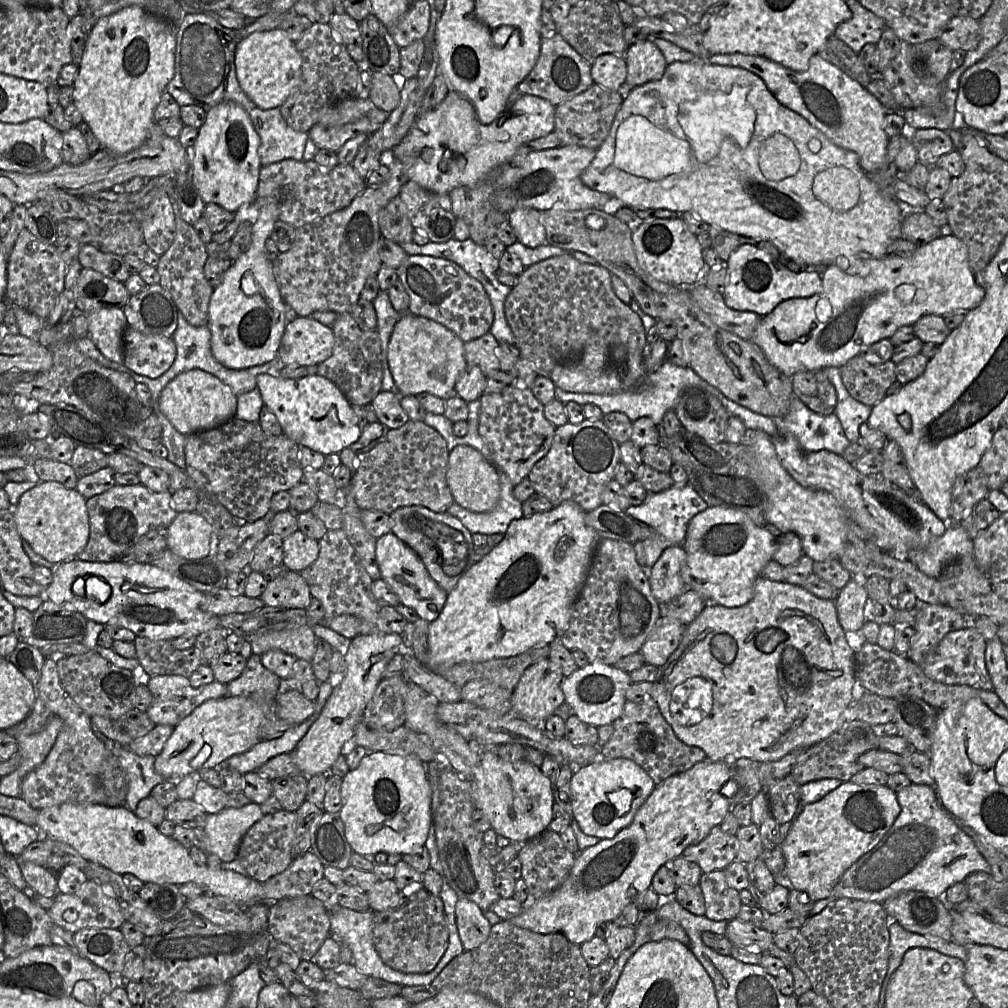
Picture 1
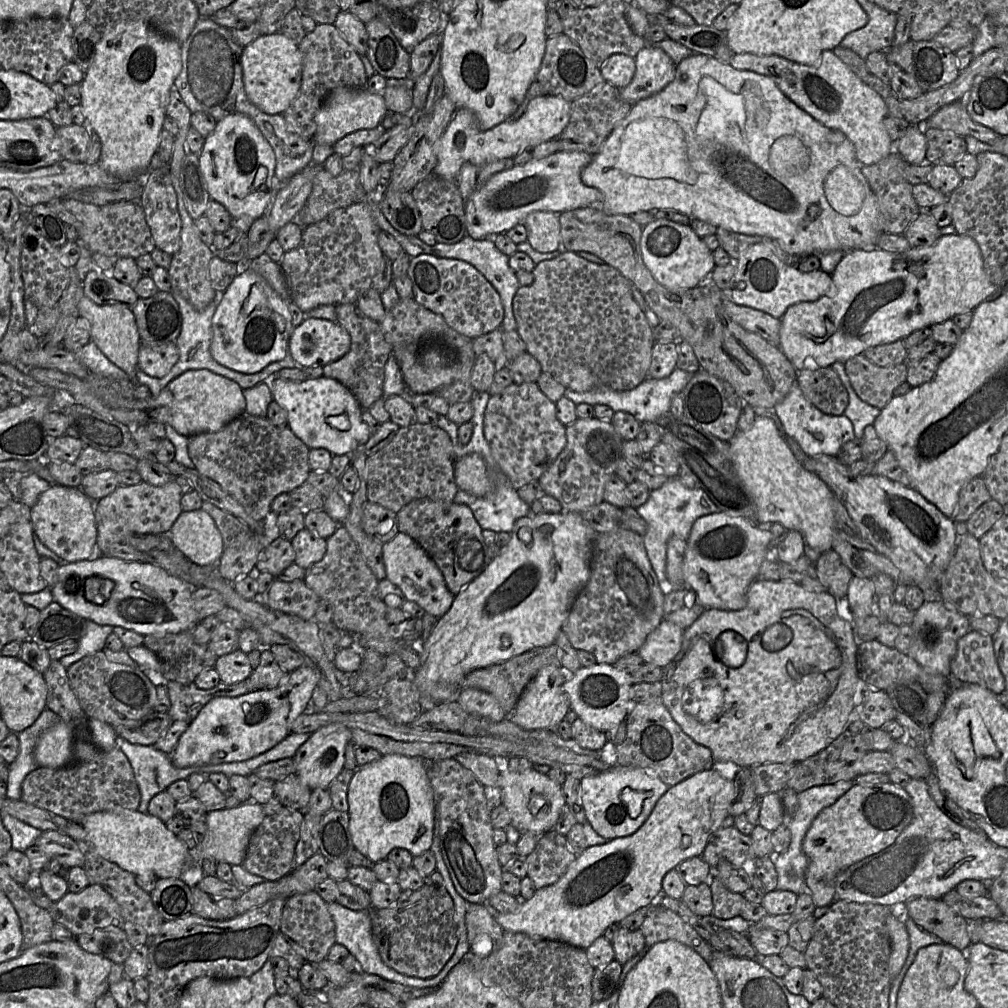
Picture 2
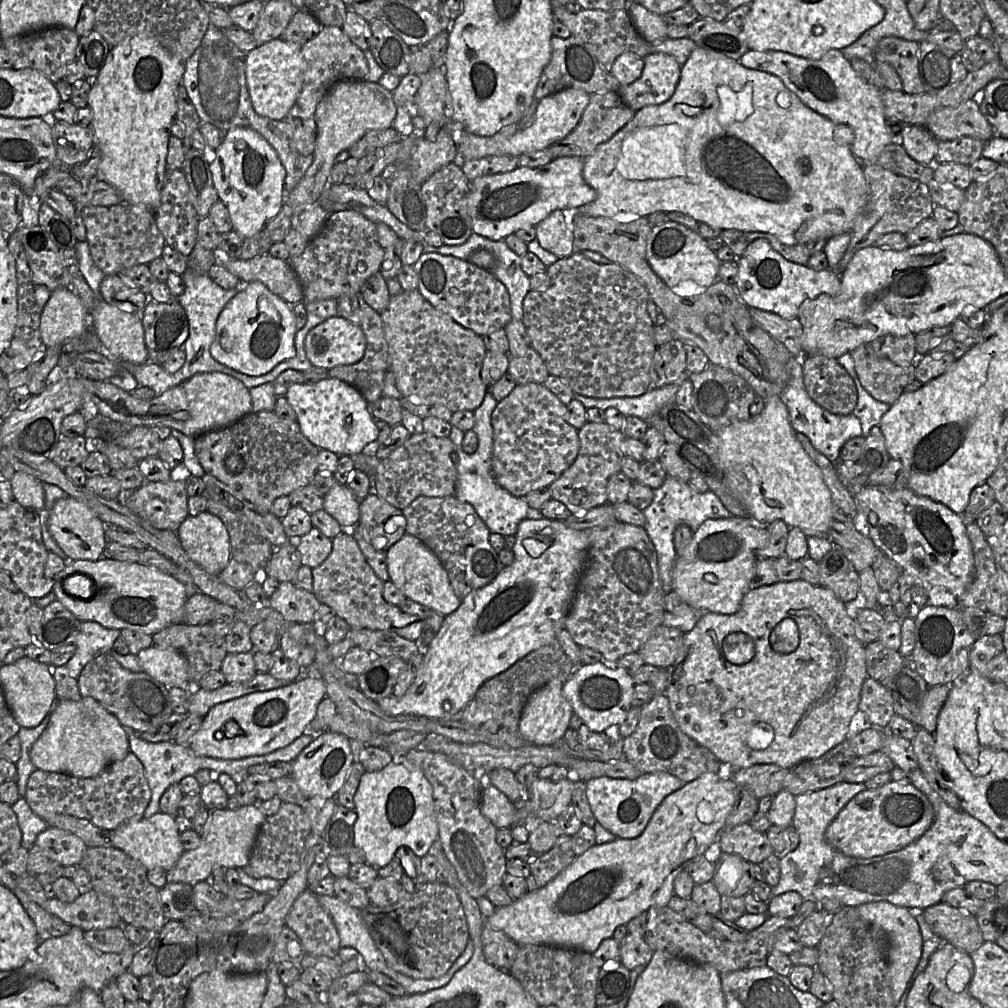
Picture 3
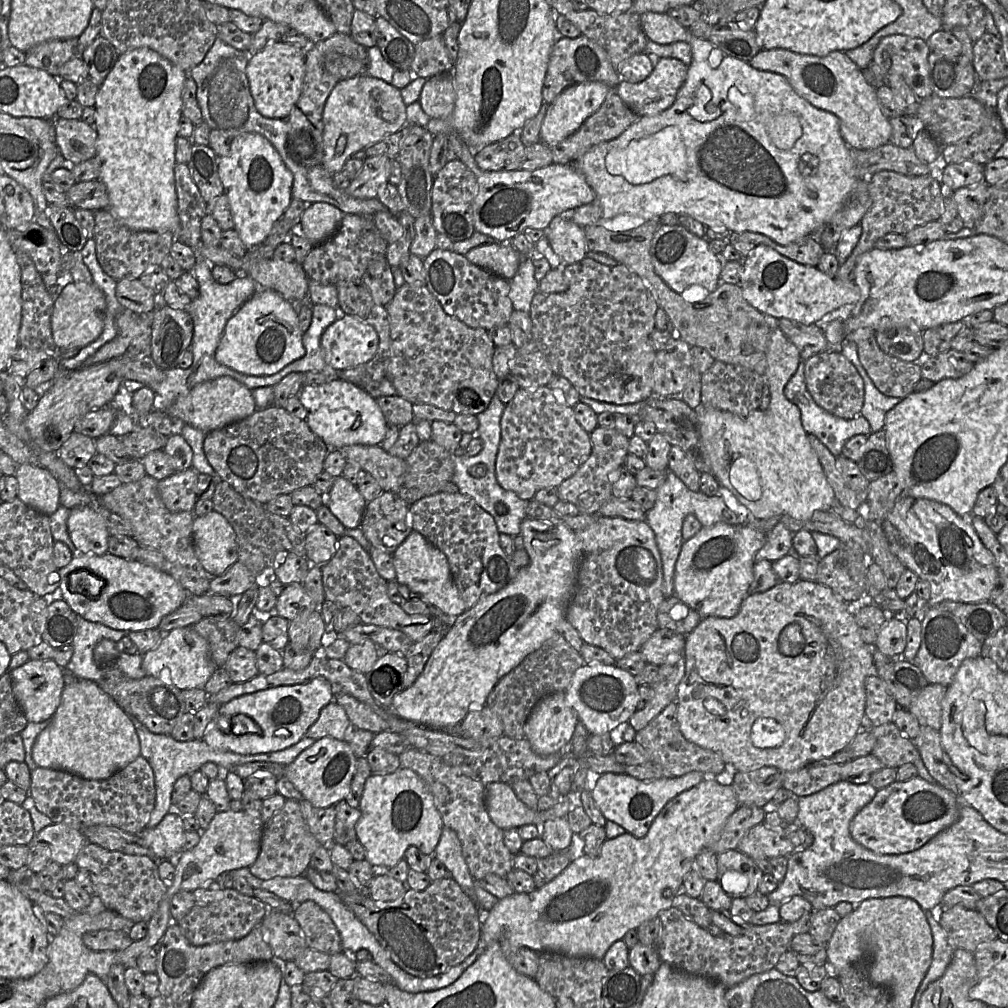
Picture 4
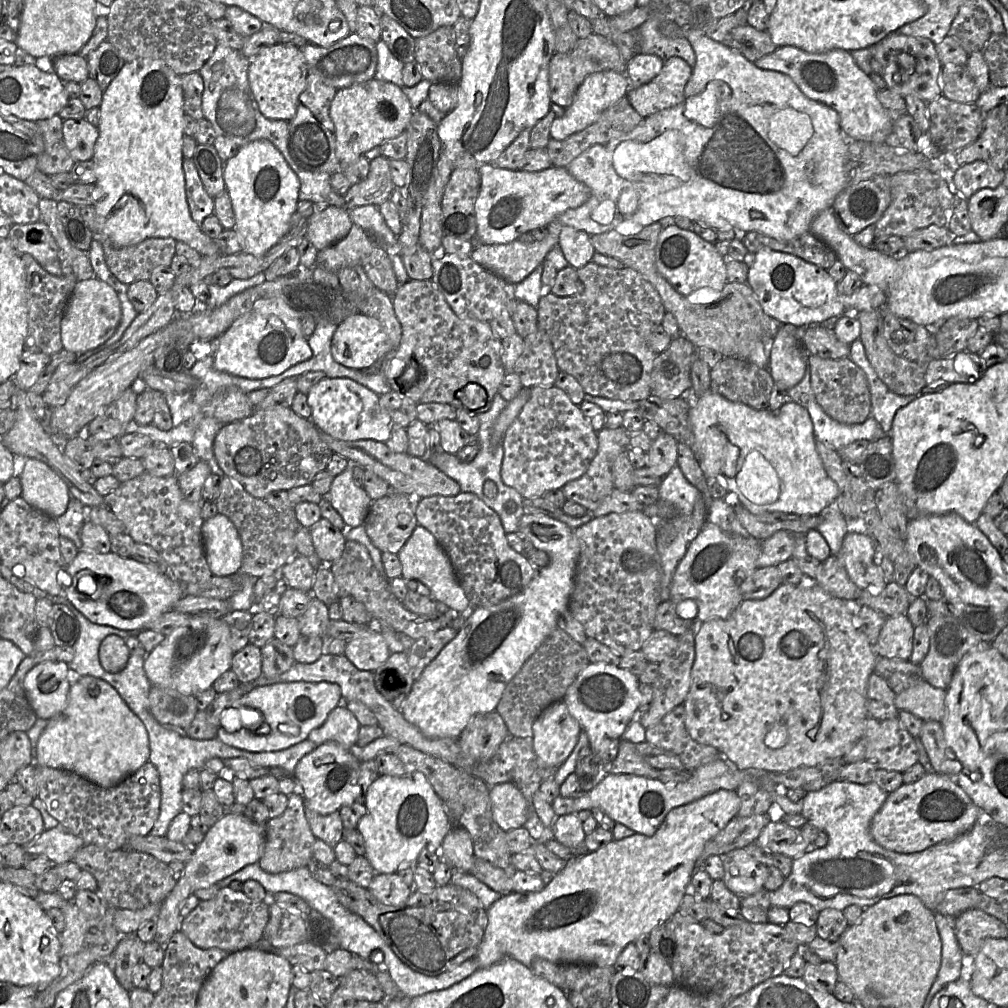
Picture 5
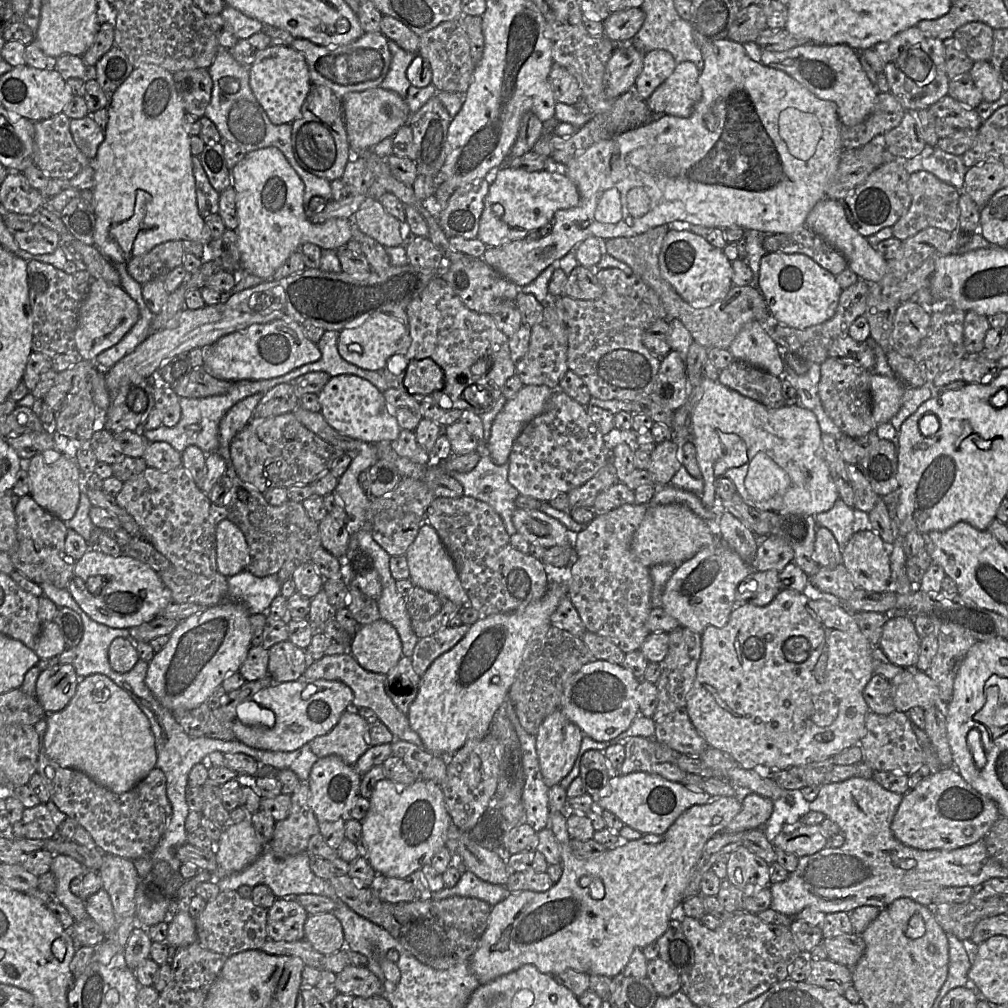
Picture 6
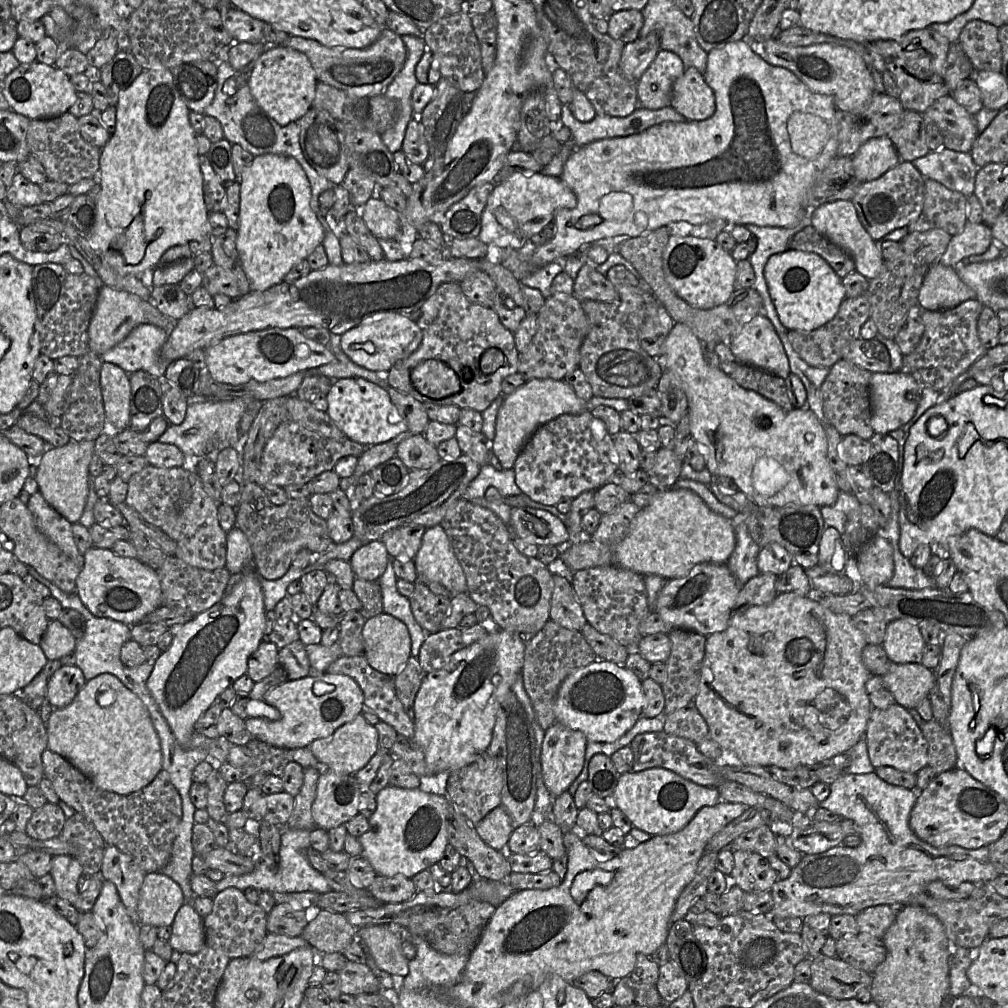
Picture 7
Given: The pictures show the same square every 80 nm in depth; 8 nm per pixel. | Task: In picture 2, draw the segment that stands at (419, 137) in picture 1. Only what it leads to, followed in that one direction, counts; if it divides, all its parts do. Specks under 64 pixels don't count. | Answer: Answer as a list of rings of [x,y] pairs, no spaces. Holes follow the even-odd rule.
[[[546,95],[532,99],[525,97],[516,112],[489,130],[481,130],[475,114],[466,108],[457,109],[439,140],[437,164],[433,170],[444,179],[457,180],[464,163],[483,166],[502,158],[514,158],[527,147],[557,139],[567,126],[571,102],[560,96]]]

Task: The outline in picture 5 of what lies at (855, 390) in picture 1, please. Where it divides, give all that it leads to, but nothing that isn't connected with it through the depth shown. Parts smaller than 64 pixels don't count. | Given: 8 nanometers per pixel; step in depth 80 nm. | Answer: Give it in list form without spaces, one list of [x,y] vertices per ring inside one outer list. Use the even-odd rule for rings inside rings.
[[[883,290],[881,292],[885,297],[884,305],[876,309],[858,313],[857,317],[861,323],[859,340],[863,343],[866,356],[877,376],[891,392],[901,396],[920,394],[921,390],[927,385],[924,379],[925,367],[920,366],[916,361],[910,361],[896,355],[889,348],[883,335],[883,321],[886,315],[887,296]]]

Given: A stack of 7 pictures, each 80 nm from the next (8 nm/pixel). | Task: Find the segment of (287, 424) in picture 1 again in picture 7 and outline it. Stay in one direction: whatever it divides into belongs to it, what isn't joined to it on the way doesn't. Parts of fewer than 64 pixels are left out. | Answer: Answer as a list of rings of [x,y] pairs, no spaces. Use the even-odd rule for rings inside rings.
[[[364,378],[334,380],[327,393],[327,413],[346,437],[365,446],[384,443],[409,431],[408,426],[391,401],[386,388]]]

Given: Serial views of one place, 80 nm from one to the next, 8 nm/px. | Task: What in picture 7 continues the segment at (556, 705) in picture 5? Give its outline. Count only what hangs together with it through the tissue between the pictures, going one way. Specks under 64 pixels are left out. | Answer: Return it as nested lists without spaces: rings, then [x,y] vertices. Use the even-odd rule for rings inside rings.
[[[558,722],[545,730],[541,749],[542,777],[552,801],[568,791],[582,772],[587,742],[581,731]]]

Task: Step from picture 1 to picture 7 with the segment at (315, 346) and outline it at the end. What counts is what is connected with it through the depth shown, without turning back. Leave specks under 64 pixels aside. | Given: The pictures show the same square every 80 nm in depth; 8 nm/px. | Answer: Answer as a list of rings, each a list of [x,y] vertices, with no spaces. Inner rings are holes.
[[[399,313],[381,314],[365,324],[341,334],[340,346],[355,364],[375,371],[388,372],[396,363],[406,360],[420,346],[423,334],[417,323]]]

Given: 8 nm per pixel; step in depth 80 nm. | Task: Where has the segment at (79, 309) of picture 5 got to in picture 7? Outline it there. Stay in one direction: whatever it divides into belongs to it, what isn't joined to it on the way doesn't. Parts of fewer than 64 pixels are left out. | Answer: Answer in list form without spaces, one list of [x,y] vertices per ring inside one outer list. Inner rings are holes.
[[[102,285],[99,288],[95,309],[88,328],[89,350],[101,356],[122,341],[132,329],[141,323],[153,324],[163,330],[171,331],[176,322],[176,319],[164,315],[148,301],[142,300],[137,295]]]

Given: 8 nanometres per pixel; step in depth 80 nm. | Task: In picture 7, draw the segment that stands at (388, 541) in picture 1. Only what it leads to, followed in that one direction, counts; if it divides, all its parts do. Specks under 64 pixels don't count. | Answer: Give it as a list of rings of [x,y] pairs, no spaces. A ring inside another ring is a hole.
[[[440,525],[425,530],[413,561],[420,580],[440,583],[452,595],[467,593],[465,574]]]

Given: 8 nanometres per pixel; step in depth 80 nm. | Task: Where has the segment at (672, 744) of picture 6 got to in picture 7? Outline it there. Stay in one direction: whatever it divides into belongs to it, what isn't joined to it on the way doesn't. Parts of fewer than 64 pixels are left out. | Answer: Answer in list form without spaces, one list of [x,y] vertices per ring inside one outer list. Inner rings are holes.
[[[693,701],[668,715],[663,715],[663,731],[696,744],[709,737],[708,725]]]

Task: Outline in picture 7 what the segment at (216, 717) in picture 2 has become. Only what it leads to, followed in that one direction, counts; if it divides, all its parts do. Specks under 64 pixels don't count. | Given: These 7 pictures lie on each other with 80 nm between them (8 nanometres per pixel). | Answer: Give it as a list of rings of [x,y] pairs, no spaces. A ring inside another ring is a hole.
[[[325,672],[321,675],[310,675],[297,680],[288,680],[269,690],[261,701],[250,701],[247,705],[247,712],[250,707],[254,712],[251,715],[252,717],[261,716],[257,719],[247,718],[244,721],[248,731],[258,740],[279,748],[304,748],[309,747],[314,740],[329,737],[340,726],[352,721],[357,715],[361,714],[364,706],[363,700],[363,692],[353,678],[344,674]],[[318,681],[332,684],[334,690],[322,696],[315,695],[313,685]]]

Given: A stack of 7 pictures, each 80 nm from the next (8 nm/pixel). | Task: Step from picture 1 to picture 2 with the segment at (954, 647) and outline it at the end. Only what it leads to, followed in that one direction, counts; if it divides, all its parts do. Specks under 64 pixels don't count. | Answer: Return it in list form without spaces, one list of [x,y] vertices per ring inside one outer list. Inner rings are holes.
[[[970,630],[958,640],[956,654],[950,664],[950,679],[956,684],[977,684],[996,695],[1005,691],[1005,679],[994,654],[992,636]]]

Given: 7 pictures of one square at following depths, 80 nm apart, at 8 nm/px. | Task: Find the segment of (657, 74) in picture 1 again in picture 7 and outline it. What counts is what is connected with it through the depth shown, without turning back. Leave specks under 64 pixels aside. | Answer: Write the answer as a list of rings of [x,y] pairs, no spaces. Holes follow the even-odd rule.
[[[690,67],[675,81],[670,106],[687,121],[703,121],[715,113],[715,95],[703,74]]]

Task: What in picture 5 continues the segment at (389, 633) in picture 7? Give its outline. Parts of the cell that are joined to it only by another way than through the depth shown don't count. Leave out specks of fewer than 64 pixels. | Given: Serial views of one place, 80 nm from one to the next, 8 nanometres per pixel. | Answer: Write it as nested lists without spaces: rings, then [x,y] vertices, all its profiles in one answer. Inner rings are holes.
[[[374,627],[362,630],[347,642],[344,655],[362,671],[374,672],[391,655],[381,630]]]

